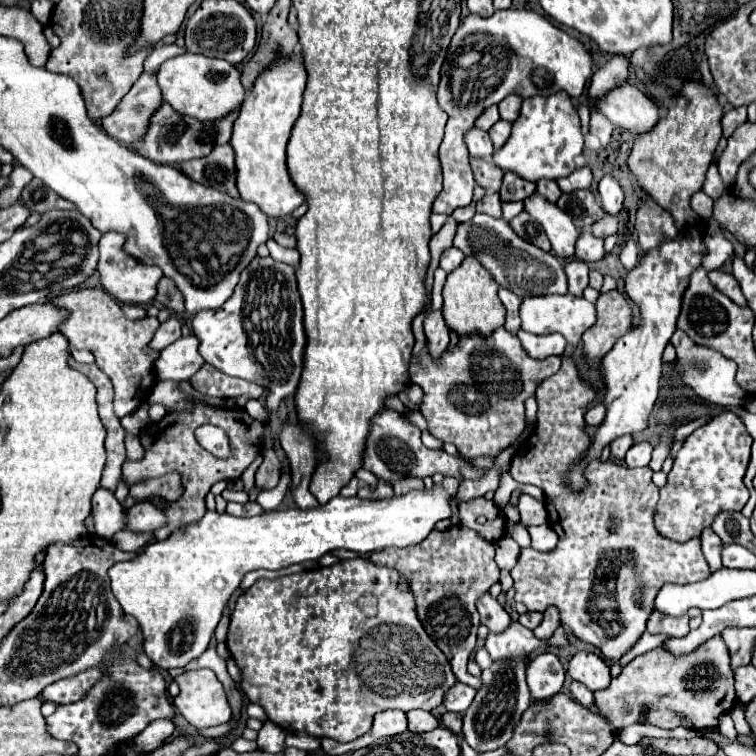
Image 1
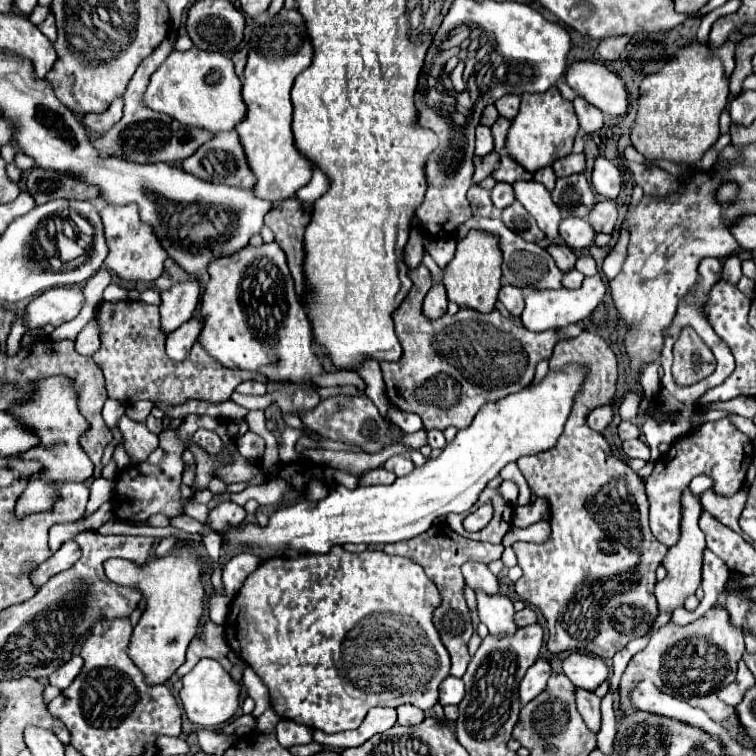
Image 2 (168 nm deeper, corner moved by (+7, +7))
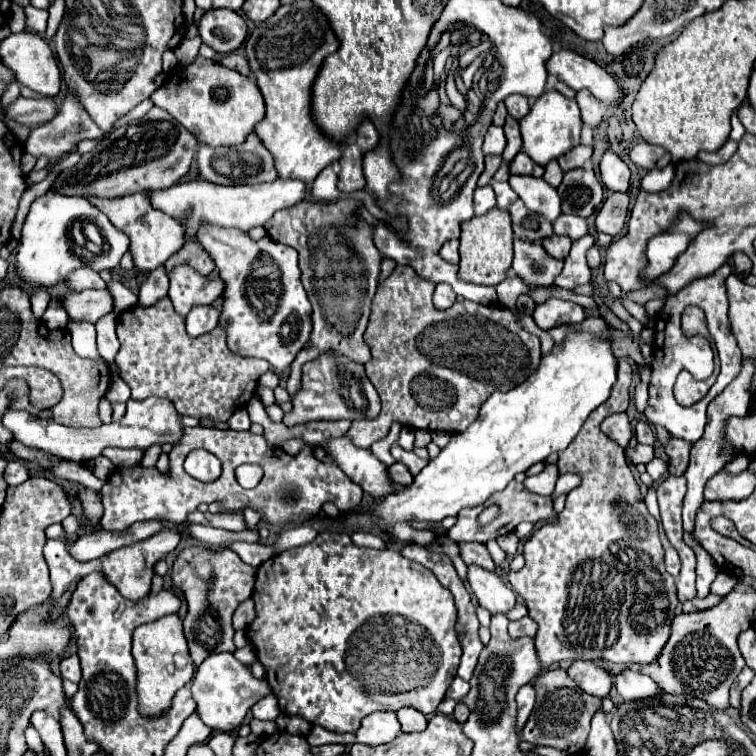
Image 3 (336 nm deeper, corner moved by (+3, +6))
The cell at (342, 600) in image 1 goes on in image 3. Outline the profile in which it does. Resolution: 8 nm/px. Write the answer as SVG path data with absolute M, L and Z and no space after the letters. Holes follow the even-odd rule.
M324 531L324 533L318 533L318 537L312 543L288 549L280 555L270 557L268 561L264 561L256 571L256 585L254 585L252 599L254 599L256 619L248 625L246 637L254 645L258 661L266 669L266 681L268 681L272 693L278 697L280 711L286 715L298 715L312 725L320 725L334 733L354 733L354 731L358 731L360 721L366 715L380 711L380 709L398 711L402 707L414 707L424 715L432 715L432 713L436 713L436 707L442 703L444 693L450 687L452 679L456 677L462 649L460 649L460 643L458 643L458 637L454 631L454 625L456 625L454 597L450 595L450 591L446 587L442 587L442 583L438 583L436 575L430 569L426 569L424 565L420 565L416 561L402 557L398 551L362 549L350 541L350 535L338 535L334 531Z

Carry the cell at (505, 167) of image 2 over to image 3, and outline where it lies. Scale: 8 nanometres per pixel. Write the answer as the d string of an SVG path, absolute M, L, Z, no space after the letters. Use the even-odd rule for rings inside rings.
M522 151L508 163L510 175L534 175L534 167L536 167L536 163Z

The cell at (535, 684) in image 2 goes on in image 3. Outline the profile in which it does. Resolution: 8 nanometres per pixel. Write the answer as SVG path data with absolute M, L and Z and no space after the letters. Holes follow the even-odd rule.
M528 683L516 695L516 703L518 703L518 731L526 723L532 707L534 707L534 701L536 701L536 689L534 689L534 685Z

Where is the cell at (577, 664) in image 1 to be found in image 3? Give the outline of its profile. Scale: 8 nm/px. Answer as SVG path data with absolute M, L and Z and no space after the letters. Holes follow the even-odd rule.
M574 661L568 667L568 675L588 695L606 697L610 693L610 687L612 687L610 673L592 661Z

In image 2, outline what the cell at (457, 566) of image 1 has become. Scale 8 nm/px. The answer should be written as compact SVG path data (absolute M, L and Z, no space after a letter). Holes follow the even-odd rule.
M448 524L432 526L426 534L420 534L418 538L410 538L406 542L396 542L396 544L390 544L390 546L384 546L386 554L406 556L406 558L418 562L426 570L428 578L434 580L434 584L438 586L440 596L442 596L442 604L434 612L434 626L438 628L438 632L442 636L442 642L444 642L444 646L450 652L450 658L452 658L450 674L456 676L456 678L462 678L466 668L468 668L468 662L470 662L468 640L470 640L470 636L474 632L472 630L472 622L470 622L470 610L468 610L466 600L464 600L464 578L462 578L460 566L464 562L468 562L468 560L476 560L476 562L488 564L492 560L498 560L502 556L502 550L504 550L502 544L474 542L474 540L462 538L456 532L452 532L448 528Z

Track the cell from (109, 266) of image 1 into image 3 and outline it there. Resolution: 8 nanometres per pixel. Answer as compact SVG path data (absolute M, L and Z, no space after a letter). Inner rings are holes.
M146 193L126 195L122 199L90 199L90 201L110 219L110 223L116 229L124 231L130 237L130 255L138 271L150 273L162 267L166 259L184 245L184 231L178 225L178 221L172 219L170 215L164 215L162 211L152 209L150 201L146 199Z

